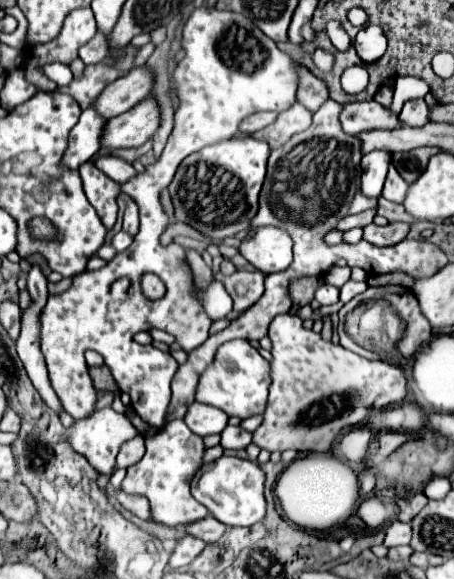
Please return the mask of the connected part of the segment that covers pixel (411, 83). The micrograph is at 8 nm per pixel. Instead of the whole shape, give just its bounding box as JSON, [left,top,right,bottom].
[390,75,430,111]

